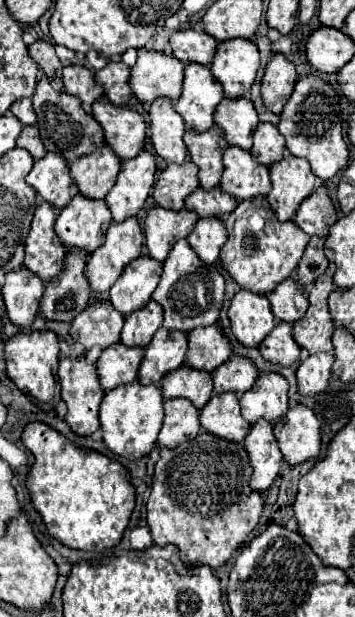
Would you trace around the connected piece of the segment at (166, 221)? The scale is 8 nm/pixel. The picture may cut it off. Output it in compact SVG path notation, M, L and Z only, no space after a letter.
M155 206L149 210L145 220L145 246L149 250L149 256L157 262L165 262L169 250L177 244L177 240L187 238L195 224L197 224L195 212L189 210L165 210Z

